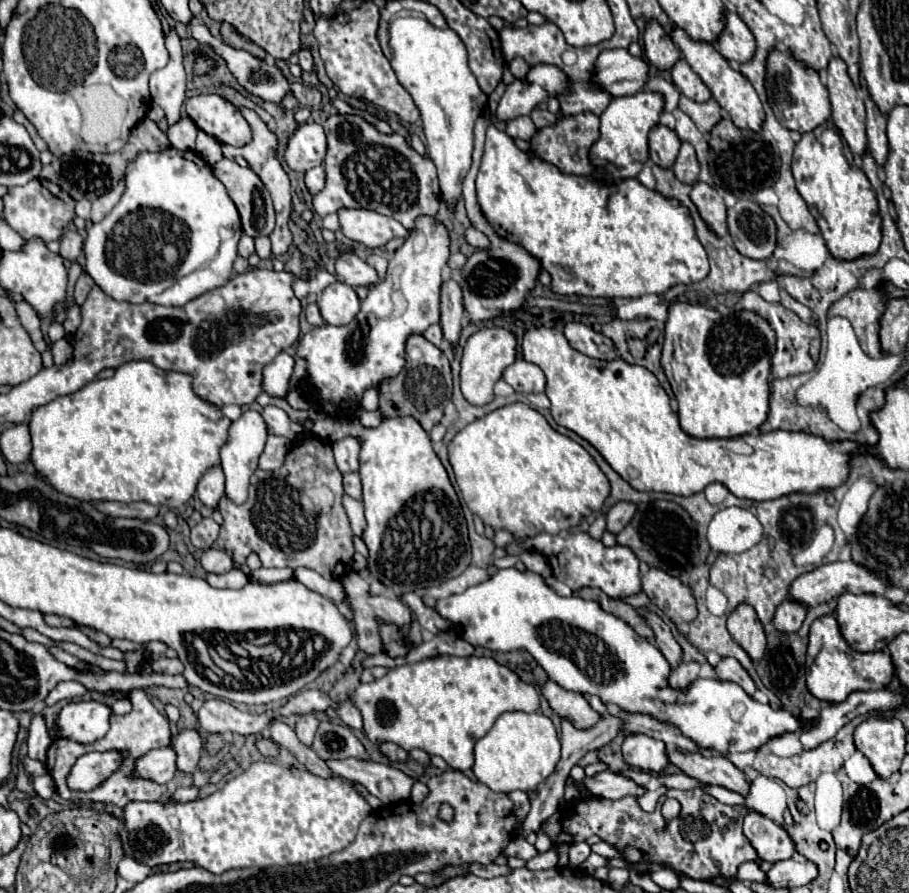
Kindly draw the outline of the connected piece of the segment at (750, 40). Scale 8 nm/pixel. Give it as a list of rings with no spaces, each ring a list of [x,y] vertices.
[[[727,13],[727,25],[717,39],[717,49],[725,59],[735,59],[737,63],[749,63],[755,57],[755,37],[737,13]]]

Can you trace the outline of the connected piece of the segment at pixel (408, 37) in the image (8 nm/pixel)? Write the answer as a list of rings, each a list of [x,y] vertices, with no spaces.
[[[399,17],[391,23],[389,45],[393,55],[397,53],[397,57],[391,57],[391,65],[397,71],[399,83],[409,91],[421,111],[427,151],[439,173],[441,199],[449,211],[455,211],[465,175],[471,167],[473,125],[485,109],[487,95],[479,91],[467,65],[467,51],[449,27],[437,29],[425,17]]]

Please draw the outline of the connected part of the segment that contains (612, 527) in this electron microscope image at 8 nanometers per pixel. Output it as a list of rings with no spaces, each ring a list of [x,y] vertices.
[[[633,501],[615,503],[607,513],[607,529],[617,535],[631,521],[631,517],[635,515],[635,509],[637,509],[637,505]]]

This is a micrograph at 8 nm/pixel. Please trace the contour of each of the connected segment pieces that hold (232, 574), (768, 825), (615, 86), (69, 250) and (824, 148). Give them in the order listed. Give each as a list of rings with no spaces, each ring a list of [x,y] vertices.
[[[231,569],[223,575],[215,575],[215,573],[209,573],[207,575],[207,583],[211,587],[229,587],[229,589],[241,589],[243,585],[247,585],[249,577],[245,573],[241,573],[239,569]]]
[[[747,813],[743,831],[763,861],[777,863],[781,859],[791,859],[797,853],[795,841],[787,829],[761,813]]]
[[[627,49],[603,51],[595,67],[599,67],[599,87],[611,91],[613,97],[633,95],[649,81],[647,61],[631,55]]]
[[[67,229],[67,231],[63,233],[63,237],[61,237],[61,251],[59,251],[59,255],[61,255],[65,261],[73,263],[73,261],[79,257],[81,249],[83,249],[83,239],[81,239],[81,235],[77,233],[77,229]]]
[[[831,123],[817,127],[811,133],[803,133],[801,141],[795,145],[795,153],[793,153],[793,177],[797,183],[797,191],[803,197],[803,201],[807,203],[807,207],[811,209],[811,215],[815,217],[819,231],[825,239],[825,245],[829,249],[831,255],[835,255],[835,259],[843,259],[843,261],[855,261],[863,255],[873,255],[879,249],[881,243],[881,217],[879,217],[879,207],[877,207],[877,199],[875,199],[875,191],[869,183],[869,179],[865,177],[863,171],[853,169],[847,159],[845,159],[845,145],[841,135],[835,131],[835,127]]]

